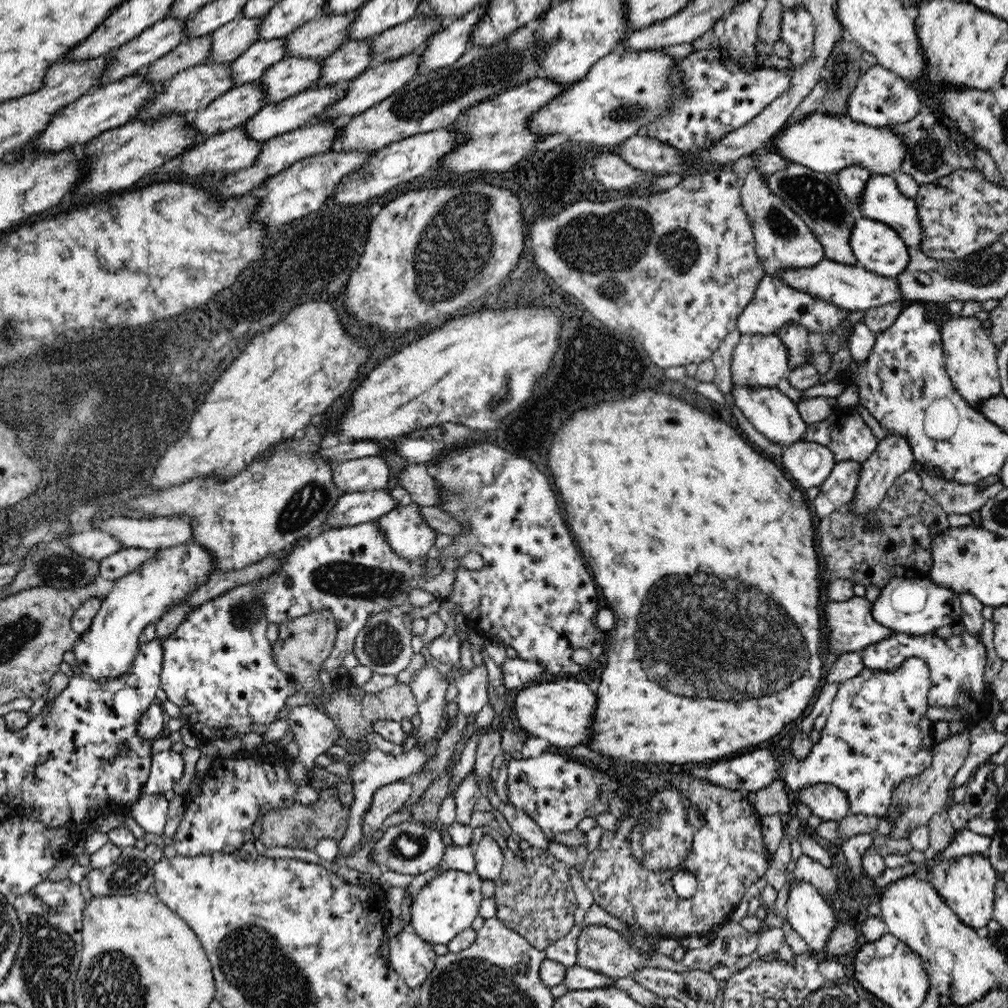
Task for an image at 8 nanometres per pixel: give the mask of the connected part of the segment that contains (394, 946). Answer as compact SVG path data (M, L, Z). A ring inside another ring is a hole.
M410 928L402 929L389 940L389 965L404 982L417 991L434 971L436 952Z

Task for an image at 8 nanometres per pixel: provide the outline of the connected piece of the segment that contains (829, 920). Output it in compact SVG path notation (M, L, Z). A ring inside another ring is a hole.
M791 880L786 902L787 921L808 945L808 951L821 958L834 928L842 924L837 911L826 903L812 883Z

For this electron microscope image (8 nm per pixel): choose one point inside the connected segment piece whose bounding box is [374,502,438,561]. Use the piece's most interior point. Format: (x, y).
(409, 535)

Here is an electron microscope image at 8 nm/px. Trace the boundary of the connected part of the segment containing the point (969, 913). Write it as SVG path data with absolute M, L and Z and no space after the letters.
M972 853L968 856L944 859L934 863L923 876L964 924L978 930L993 919L994 886L999 876L987 856Z

